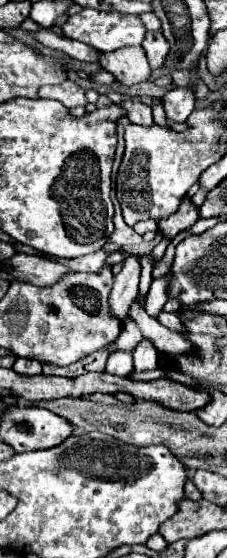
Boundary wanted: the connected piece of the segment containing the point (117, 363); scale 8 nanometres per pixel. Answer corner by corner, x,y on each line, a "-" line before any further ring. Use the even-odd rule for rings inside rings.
113,351
113,353
109,353
105,371
111,373
111,375
127,377
133,371
133,357
131,357
131,353
127,353
127,351

